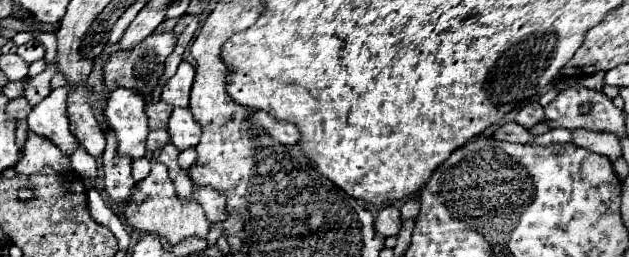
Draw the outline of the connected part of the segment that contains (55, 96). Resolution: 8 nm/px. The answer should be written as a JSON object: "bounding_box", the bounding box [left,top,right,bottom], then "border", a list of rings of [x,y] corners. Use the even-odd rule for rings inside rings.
{"bounding_box":[27,86,77,156],"border":[[[69,86],[55,88],[43,102],[39,102],[27,116],[29,130],[49,138],[65,156],[71,156],[77,148],[77,138],[69,132],[67,120],[67,94]]]}

